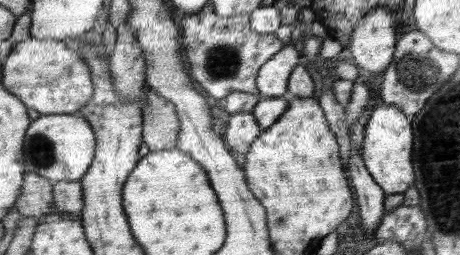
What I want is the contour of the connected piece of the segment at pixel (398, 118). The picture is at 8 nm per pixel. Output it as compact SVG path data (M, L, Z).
M377 104L371 113L365 128L363 128L363 146L361 146L362 160L367 171L375 183L387 195L402 194L415 185L415 173L411 163L411 150L413 150L412 123L407 121L407 114L394 105Z

